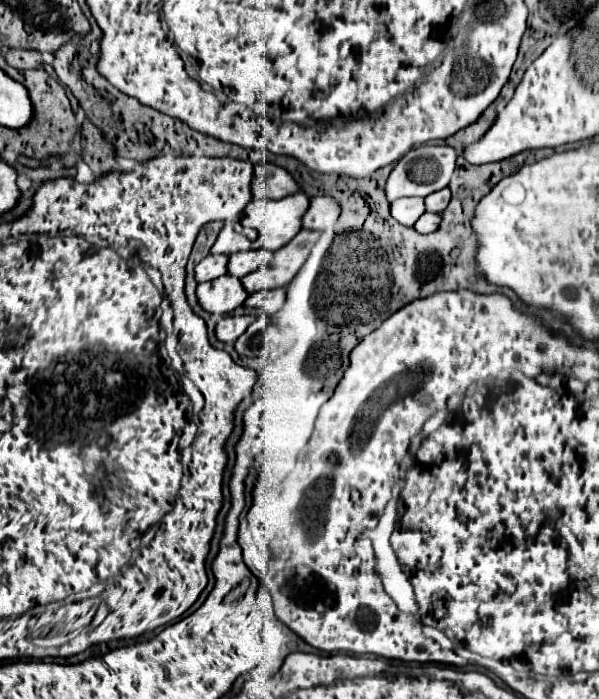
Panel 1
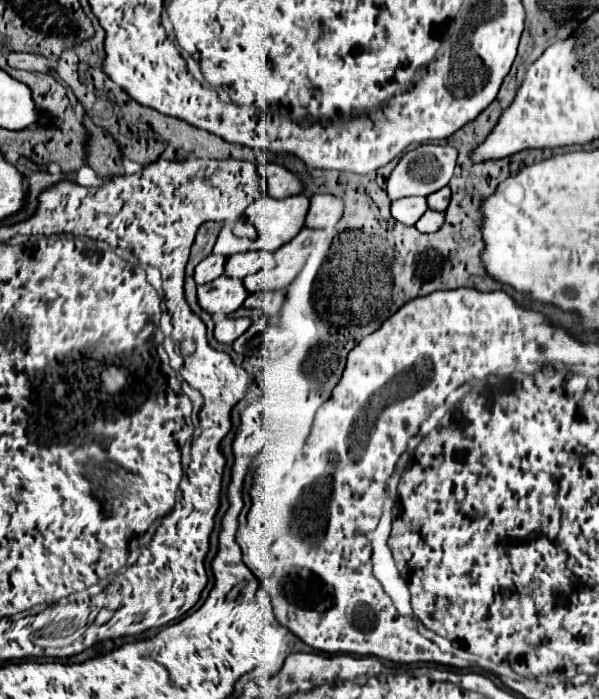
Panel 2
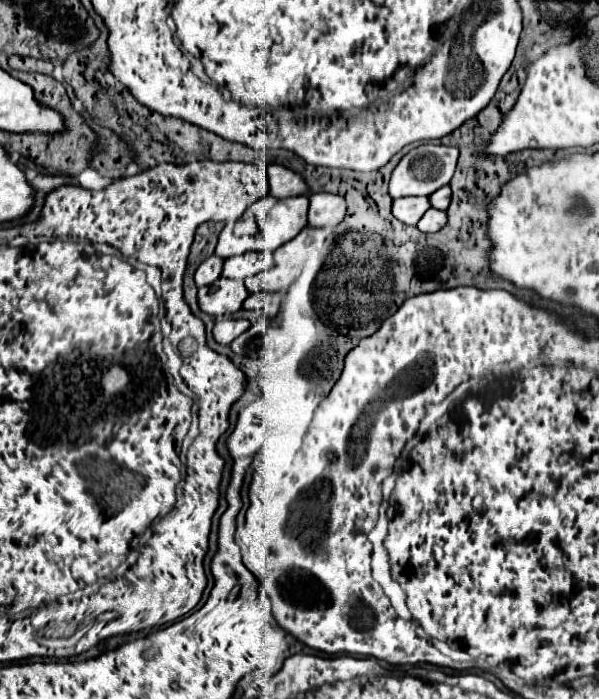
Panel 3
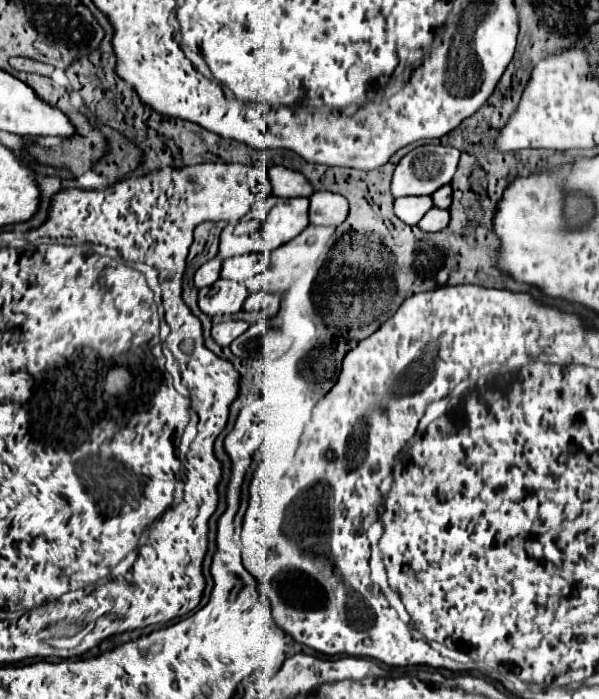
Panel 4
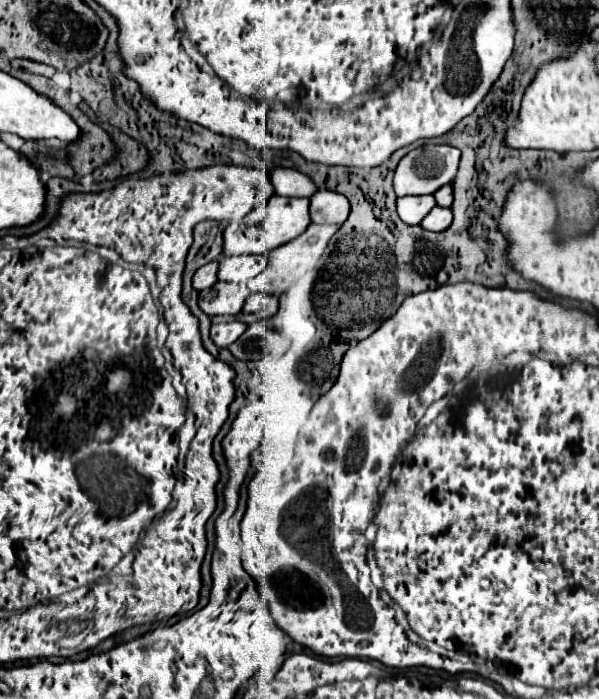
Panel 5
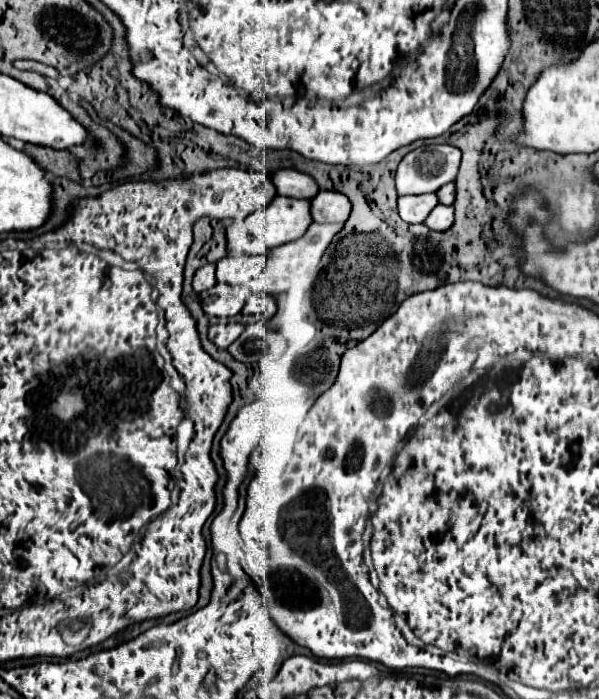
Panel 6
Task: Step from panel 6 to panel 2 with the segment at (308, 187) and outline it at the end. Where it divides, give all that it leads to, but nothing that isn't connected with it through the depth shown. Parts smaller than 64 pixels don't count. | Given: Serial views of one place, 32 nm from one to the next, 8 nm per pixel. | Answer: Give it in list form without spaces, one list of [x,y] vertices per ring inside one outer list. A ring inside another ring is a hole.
[[[270,164],[270,176],[268,176],[268,170],[266,170],[266,180],[270,184],[268,192],[270,192],[272,198],[288,198],[288,196],[304,192],[300,178],[294,176],[284,166],[278,166],[278,164]]]

